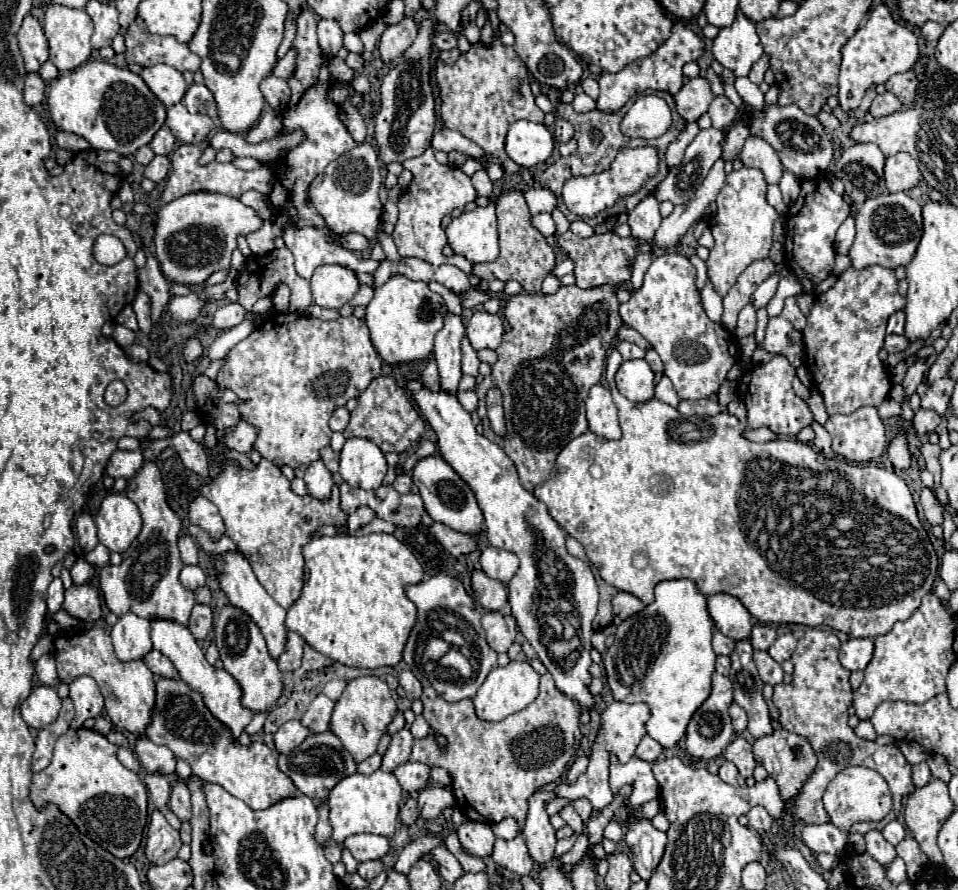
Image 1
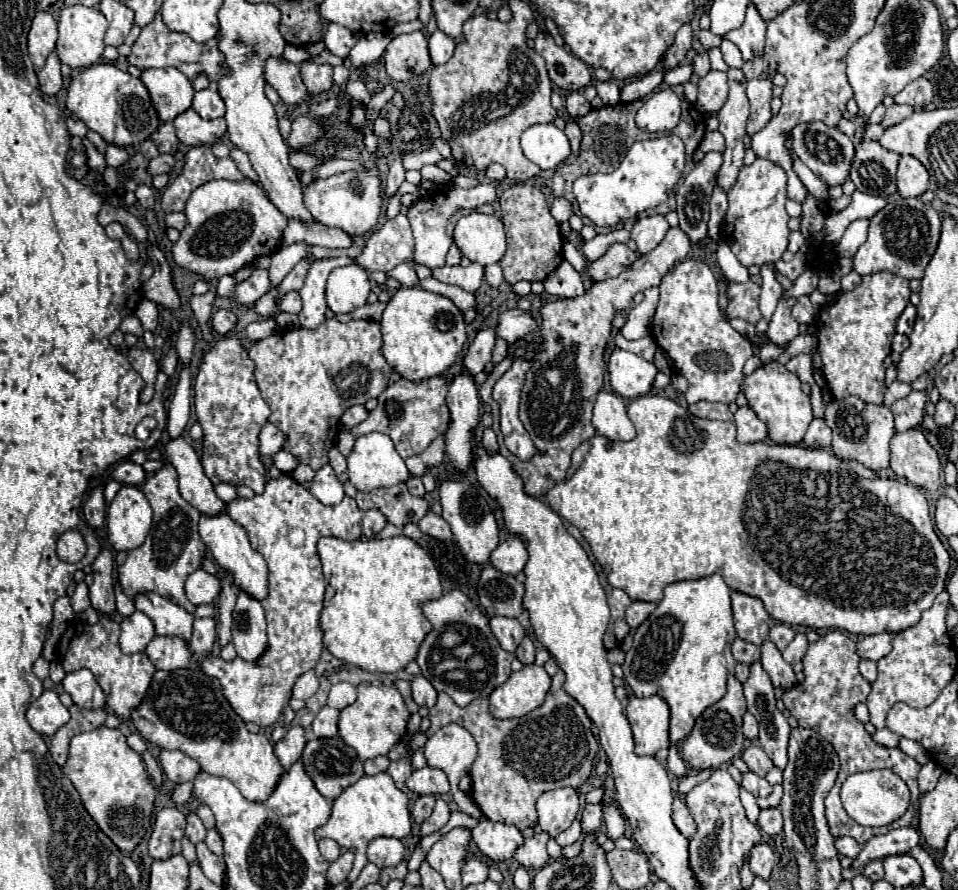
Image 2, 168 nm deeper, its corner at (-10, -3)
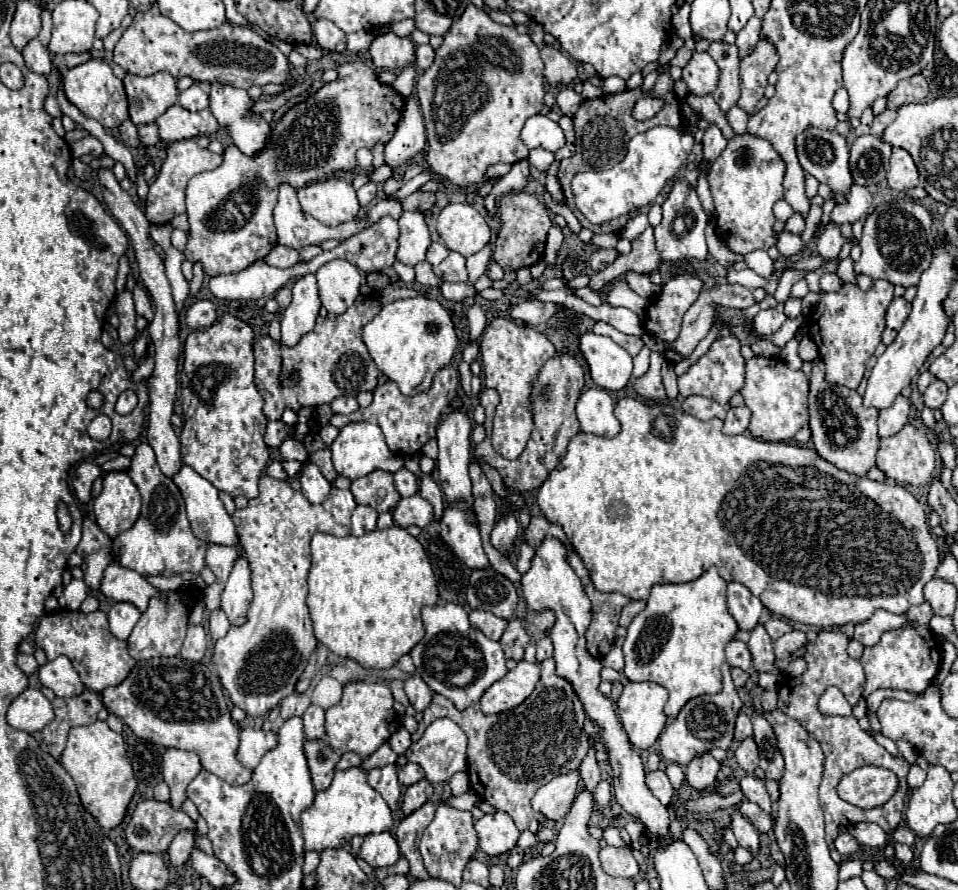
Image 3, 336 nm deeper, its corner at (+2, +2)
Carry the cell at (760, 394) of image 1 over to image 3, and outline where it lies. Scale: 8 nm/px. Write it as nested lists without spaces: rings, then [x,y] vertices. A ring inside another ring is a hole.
[[[753,356],[745,362],[745,384],[741,388],[741,396],[745,398],[745,406],[751,410],[749,432],[755,438],[769,442],[791,440],[795,432],[809,422],[807,394],[807,376],[801,370],[789,370],[779,358]]]

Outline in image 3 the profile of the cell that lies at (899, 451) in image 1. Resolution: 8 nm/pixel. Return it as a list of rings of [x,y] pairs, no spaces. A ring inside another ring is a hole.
[[[905,424],[895,436],[881,438],[879,440],[879,452],[877,452],[877,468],[883,470],[883,474],[889,480],[895,480],[899,484],[911,484],[911,486],[927,486],[933,480],[935,470],[935,450],[925,434],[921,434],[915,426]]]

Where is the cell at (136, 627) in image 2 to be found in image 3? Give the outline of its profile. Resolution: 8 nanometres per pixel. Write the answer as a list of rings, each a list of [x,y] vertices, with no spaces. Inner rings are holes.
[[[115,602],[109,612],[109,630],[115,638],[121,638],[121,640],[127,640],[133,626],[137,624],[137,618],[141,618],[141,612],[129,604],[129,602]]]

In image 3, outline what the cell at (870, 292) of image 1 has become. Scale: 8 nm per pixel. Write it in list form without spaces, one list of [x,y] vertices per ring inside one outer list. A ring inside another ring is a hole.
[[[877,280],[867,292],[863,292],[857,284],[845,282],[841,290],[823,294],[815,312],[807,318],[807,330],[827,366],[825,380],[829,384],[841,384],[857,390],[863,380],[865,362],[881,342],[881,332],[885,330],[885,312],[891,300],[893,284],[887,280]]]

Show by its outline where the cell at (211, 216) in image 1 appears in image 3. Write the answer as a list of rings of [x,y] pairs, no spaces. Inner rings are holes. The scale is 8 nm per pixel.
[[[363,62],[343,64],[337,72],[337,82],[313,92],[273,126],[269,144],[259,156],[243,156],[237,146],[229,146],[219,168],[189,180],[185,192],[189,216],[185,258],[193,264],[201,262],[207,276],[239,272],[271,252],[277,244],[273,208],[281,182],[303,188],[331,172],[351,170],[357,166],[357,148],[373,148],[375,142],[389,142],[393,138],[405,108],[403,98],[391,86],[381,84],[377,74]]]

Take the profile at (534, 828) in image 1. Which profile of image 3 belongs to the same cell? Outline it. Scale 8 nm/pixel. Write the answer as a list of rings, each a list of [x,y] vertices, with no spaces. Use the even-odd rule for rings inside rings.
[[[579,770],[553,778],[533,796],[533,810],[541,812],[547,820],[559,822],[561,818],[565,818],[575,800],[575,794],[579,792],[579,780]]]

